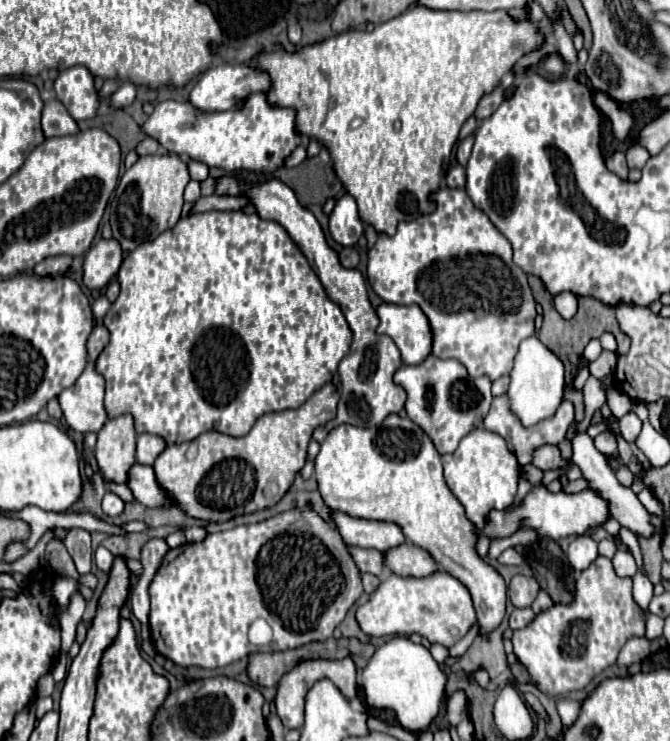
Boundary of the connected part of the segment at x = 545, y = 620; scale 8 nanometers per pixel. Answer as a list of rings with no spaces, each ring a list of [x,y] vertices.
[[[598,557],[582,571],[572,603],[554,604],[538,613],[530,625],[514,631],[514,653],[530,671],[540,691],[556,697],[568,691],[584,689],[600,671],[610,667],[622,645],[630,637],[644,635],[646,615],[632,599],[632,579],[616,575],[614,565],[606,557]]]

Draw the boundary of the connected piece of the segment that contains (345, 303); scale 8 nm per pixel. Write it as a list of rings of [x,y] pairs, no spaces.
[[[222,177],[216,181],[216,193],[218,195],[248,195],[262,219],[280,223],[288,231],[288,235],[294,239],[294,243],[300,247],[300,251],[308,257],[314,273],[320,277],[320,281],[328,293],[328,297],[340,305],[340,309],[352,329],[350,353],[338,365],[338,373],[342,379],[338,415],[334,421],[318,427],[314,431],[314,439],[318,443],[322,443],[326,439],[326,433],[330,433],[330,429],[336,429],[342,423],[348,423],[354,427],[378,427],[388,415],[400,413],[404,409],[406,393],[402,387],[394,385],[394,381],[392,381],[394,373],[402,365],[400,351],[390,337],[376,333],[378,317],[376,317],[374,307],[368,301],[366,281],[364,281],[362,273],[358,269],[344,269],[340,265],[338,255],[334,249],[328,247],[326,237],[324,237],[316,217],[308,209],[304,209],[298,203],[292,189],[286,187],[284,183],[280,183],[278,179],[270,179],[262,185],[246,185],[232,177]]]

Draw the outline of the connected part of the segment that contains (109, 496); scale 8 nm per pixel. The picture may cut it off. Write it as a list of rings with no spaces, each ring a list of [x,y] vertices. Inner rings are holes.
[[[108,491],[108,493],[104,495],[104,499],[102,499],[102,509],[104,509],[104,513],[110,515],[110,517],[120,515],[120,513],[124,511],[124,501],[122,501],[118,495],[114,495],[114,493]]]

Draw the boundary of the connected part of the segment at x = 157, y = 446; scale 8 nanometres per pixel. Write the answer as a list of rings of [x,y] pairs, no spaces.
[[[140,435],[138,437],[138,453],[136,461],[144,465],[152,465],[156,457],[166,449],[166,441],[158,435]]]

